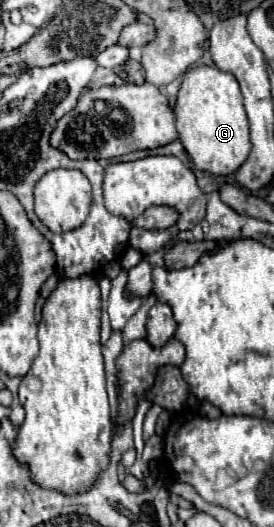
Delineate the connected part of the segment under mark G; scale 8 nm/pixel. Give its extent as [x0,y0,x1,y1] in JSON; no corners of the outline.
[173,64,249,176]

